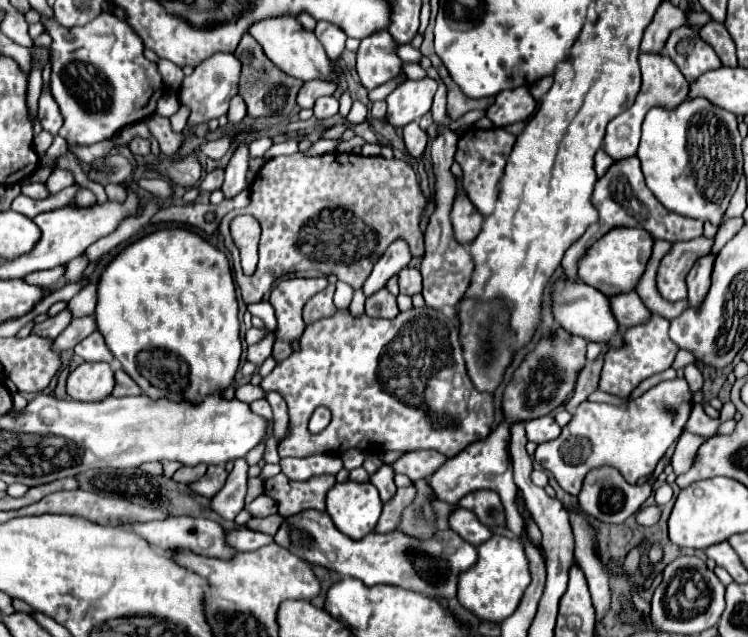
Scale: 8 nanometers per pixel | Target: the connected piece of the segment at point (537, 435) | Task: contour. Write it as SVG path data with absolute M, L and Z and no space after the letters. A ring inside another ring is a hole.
M550 415L526 423L526 437L528 437L528 441L546 443L546 441L556 439L558 435L560 435L560 425Z

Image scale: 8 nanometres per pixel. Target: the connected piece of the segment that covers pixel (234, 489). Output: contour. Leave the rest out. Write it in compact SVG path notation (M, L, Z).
M246 459L234 461L234 469L228 475L222 491L212 499L212 509L226 521L234 521L234 517L244 509L246 495L246 479L248 479L248 463Z

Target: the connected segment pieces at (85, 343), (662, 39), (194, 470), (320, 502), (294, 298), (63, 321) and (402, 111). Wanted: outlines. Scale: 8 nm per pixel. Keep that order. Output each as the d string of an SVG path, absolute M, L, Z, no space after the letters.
M94 331L94 333L88 335L86 339L82 339L82 341L74 347L74 351L76 351L76 355L80 355L84 361L92 361L92 363L96 363L96 361L106 361L106 363L110 363L110 361L114 359L112 353L110 353L110 349L108 349L106 343L104 343L104 337L102 337L100 331Z
M664 1L652 23L646 27L644 31L644 39L642 39L642 45L640 45L640 51L642 53L664 53L664 45L666 45L666 39L670 37L672 29L678 29L686 23L690 23L693 26L705 25L711 20L710 15L706 12L695 11L680 11L678 7L674 7L670 1Z
M196 465L196 467L182 467L174 473L174 481L178 483L184 483L184 485L190 485L192 481L198 481L202 475L206 473L206 465Z
M284 473L268 479L266 495L278 503L278 513L290 517L304 509L326 509L326 493L334 487L334 475L318 475L306 481L290 481Z
M326 277L318 279L284 279L280 281L270 295L270 305L276 311L278 319L278 329L276 329L276 343L274 343L274 359L282 361L284 357L290 355L292 347L290 343L294 339L300 339L304 331L304 321L302 321L302 307L304 303L326 289L328 281Z
M64 309L64 311L58 313L56 317L50 317L50 319L46 319L44 323L36 323L34 333L36 333L36 335L42 335L42 337L52 337L52 339L56 339L56 337L70 325L70 321L72 321L72 313L70 313L70 309Z
M426 77L422 81L404 81L398 85L388 97L388 115L386 121L392 127L404 127L412 121L420 121L432 107L432 99L436 93L436 81Z

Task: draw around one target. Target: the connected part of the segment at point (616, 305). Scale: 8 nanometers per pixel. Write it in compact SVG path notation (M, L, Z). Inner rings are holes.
M636 291L620 293L620 295L610 297L610 309L612 309L612 315L616 317L616 321L620 325L626 325L626 327L646 323L646 319L650 317L650 311L640 301Z

